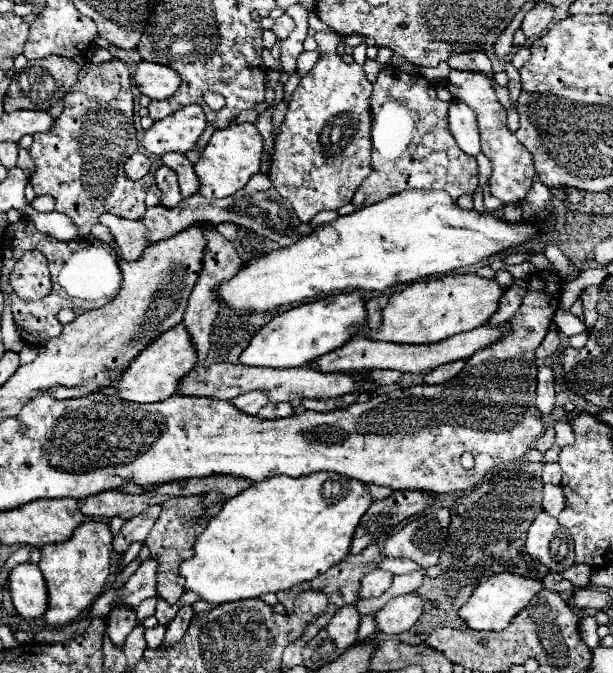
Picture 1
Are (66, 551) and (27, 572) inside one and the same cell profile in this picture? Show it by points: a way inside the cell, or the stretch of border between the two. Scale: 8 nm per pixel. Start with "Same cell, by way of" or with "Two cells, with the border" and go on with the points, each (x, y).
Two cells, with the border (39, 565), (42, 575), (46, 580), (49, 601), (48, 610), (44, 613), (41, 620)

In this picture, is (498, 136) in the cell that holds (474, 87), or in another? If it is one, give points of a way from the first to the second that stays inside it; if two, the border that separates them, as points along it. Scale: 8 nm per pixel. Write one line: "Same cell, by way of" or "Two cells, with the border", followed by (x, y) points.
Same cell, by way of (486, 112)

